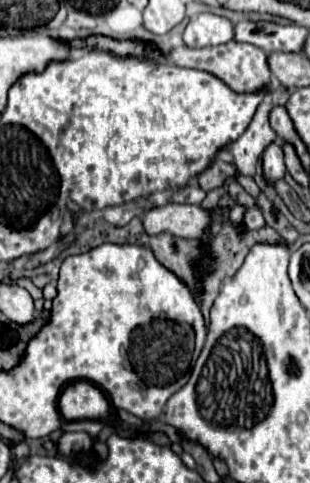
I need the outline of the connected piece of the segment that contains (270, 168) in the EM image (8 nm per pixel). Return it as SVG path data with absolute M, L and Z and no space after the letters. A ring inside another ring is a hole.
M273 141L261 157L263 163L263 177L269 183L277 183L279 179L283 179L285 175L285 161L283 161L283 149L281 149L281 141Z

